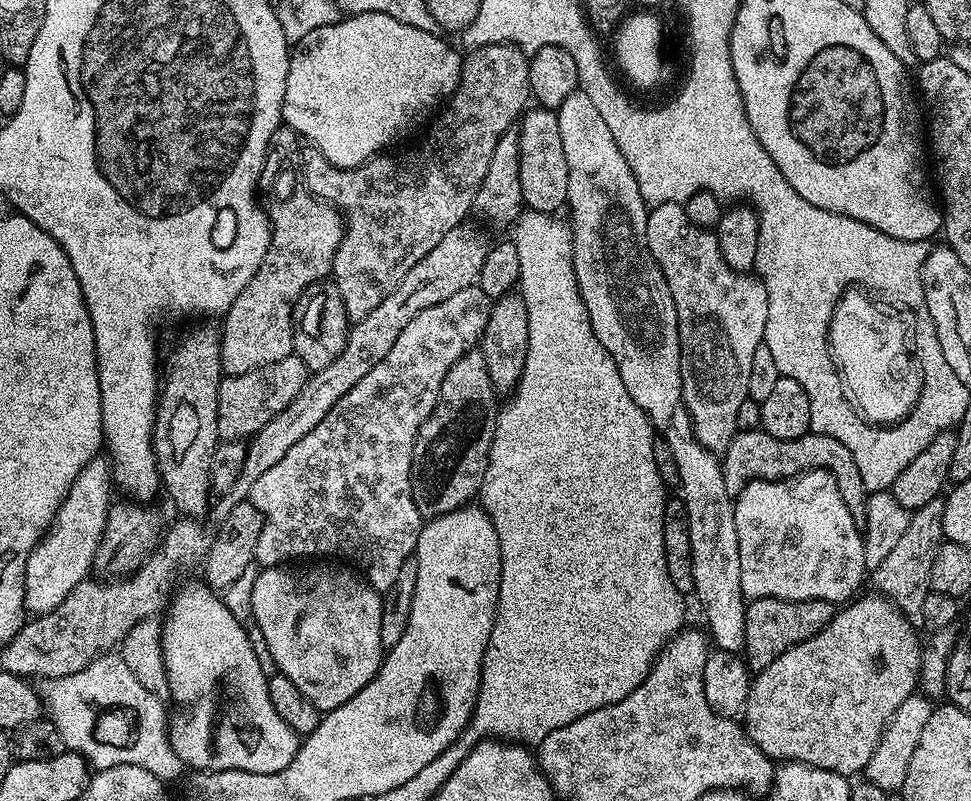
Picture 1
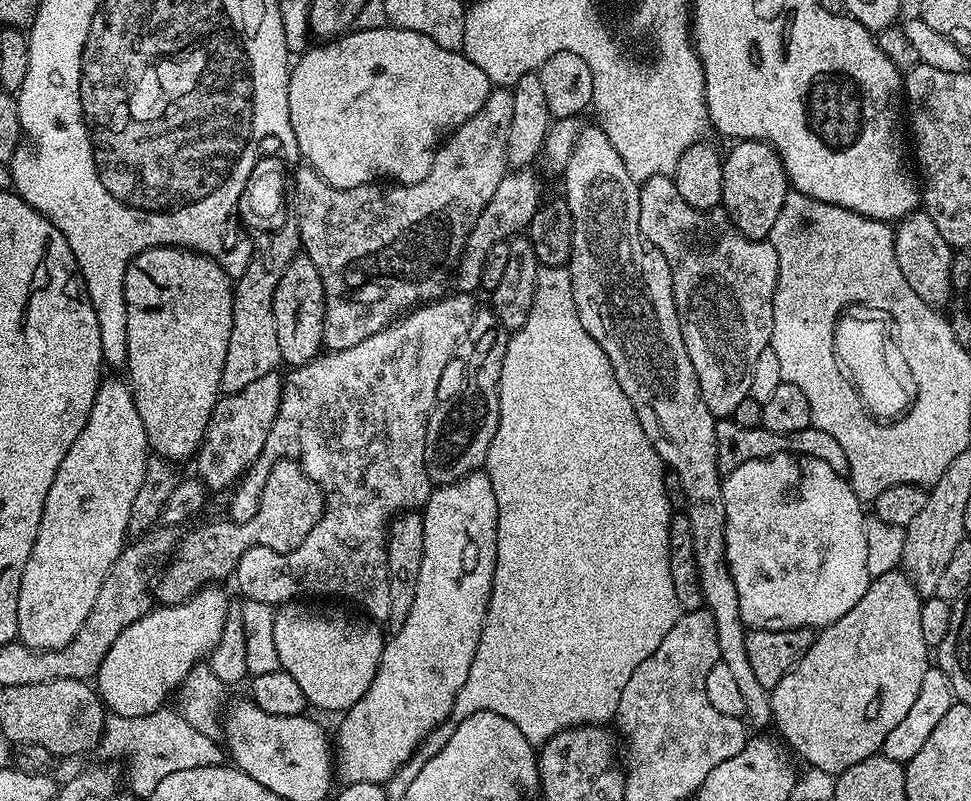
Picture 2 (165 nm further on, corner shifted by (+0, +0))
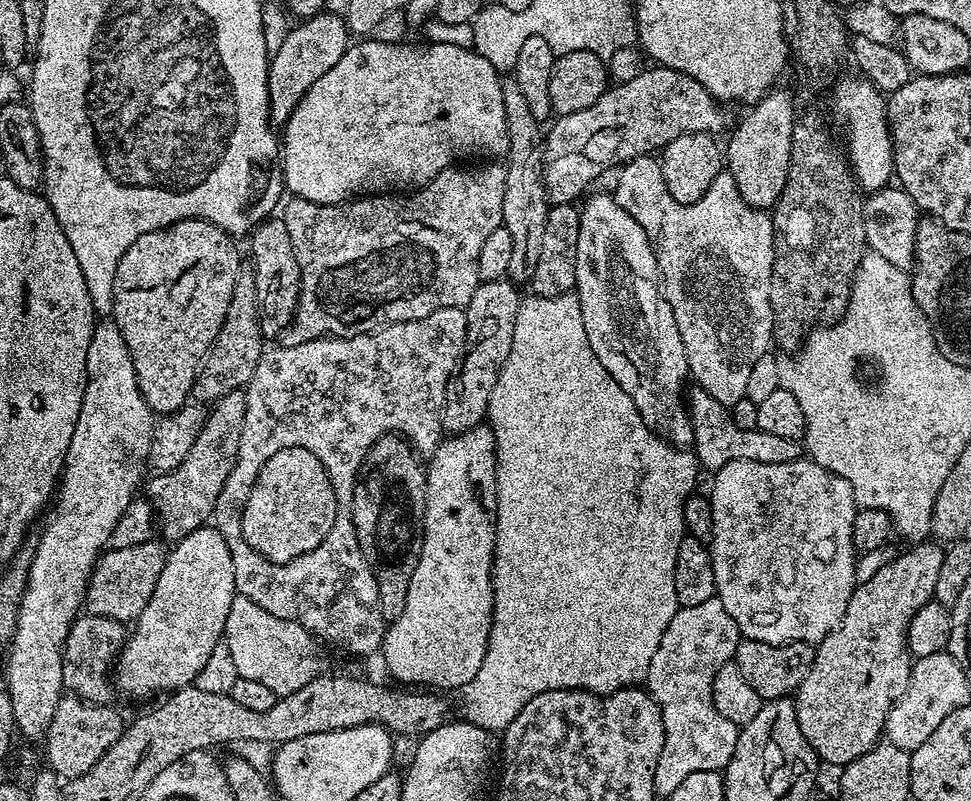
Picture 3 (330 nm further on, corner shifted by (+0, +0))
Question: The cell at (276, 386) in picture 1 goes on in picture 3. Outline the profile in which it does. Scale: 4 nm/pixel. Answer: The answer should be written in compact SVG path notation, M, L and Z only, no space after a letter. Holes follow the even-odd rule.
M243 391L223 396L209 411L206 426L202 434L198 434L198 442L194 442L194 450L190 450L186 462L182 462L182 466L173 472L153 475L153 480L147 481L146 496L156 510L158 528L162 536L164 532L165 541L175 542L186 538L186 534L205 527L212 520L218 494L222 494L222 486L226 486L226 478L230 478L230 470L236 465L246 406L247 395Z

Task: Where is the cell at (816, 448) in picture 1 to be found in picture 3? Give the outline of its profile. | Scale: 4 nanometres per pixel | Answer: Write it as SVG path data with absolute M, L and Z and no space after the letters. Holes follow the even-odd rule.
M693 387L687 393L686 399L694 430L691 447L696 453L701 469L708 471L709 468L709 473L714 474L719 468L726 466L726 462L781 464L801 459L801 441L778 438L774 434L766 434L766 430L761 428L742 430L742 426L738 426L738 422L734 422L729 405L718 402L712 395L706 394L706 390Z

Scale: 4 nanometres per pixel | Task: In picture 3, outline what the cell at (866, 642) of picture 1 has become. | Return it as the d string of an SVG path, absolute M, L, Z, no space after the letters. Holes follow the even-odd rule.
M916 542L909 548L912 548L909 552L896 554L874 578L857 583L852 589L842 622L826 639L815 645L814 666L810 666L810 674L802 678L802 686L795 690L794 703L798 726L802 726L802 738L810 742L825 765L849 764L881 743L890 710L900 701L902 694L906 694L914 663L914 657L908 651L908 627L914 614L934 599L934 585L938 583L938 569L944 557L944 548L936 542Z

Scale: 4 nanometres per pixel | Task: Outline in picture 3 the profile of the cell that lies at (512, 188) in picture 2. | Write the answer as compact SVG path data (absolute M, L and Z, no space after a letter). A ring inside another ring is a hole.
M650 67L652 68L642 71L626 82L611 85L597 102L594 102L594 106L557 117L550 130L547 129L543 139L544 189L547 190L548 199L553 205L579 201L589 191L587 188L591 189L595 185L596 179L604 170L623 166L639 156L657 153L678 136L692 133L716 136L725 127L725 130L729 127L728 114L723 109L725 107L700 82L673 68Z

